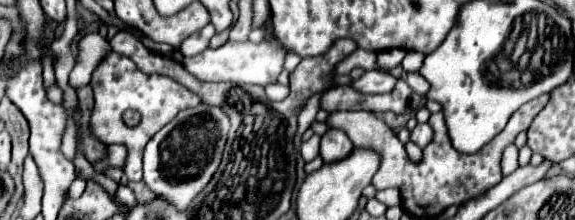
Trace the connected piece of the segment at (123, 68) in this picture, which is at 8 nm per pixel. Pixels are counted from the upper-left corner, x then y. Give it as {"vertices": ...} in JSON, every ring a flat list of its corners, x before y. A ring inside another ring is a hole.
{"vertices":[[110,54,92,74,94,88,94,112,92,112,92,132,106,144,126,144,128,146,128,162,124,174,128,180,142,180,142,150,146,142,164,128,178,112,194,108,200,104,200,98,192,94,186,86,178,84,168,76,144,74,130,58,120,54],[126,110,138,110,142,120,136,128,128,128,122,120]]}

